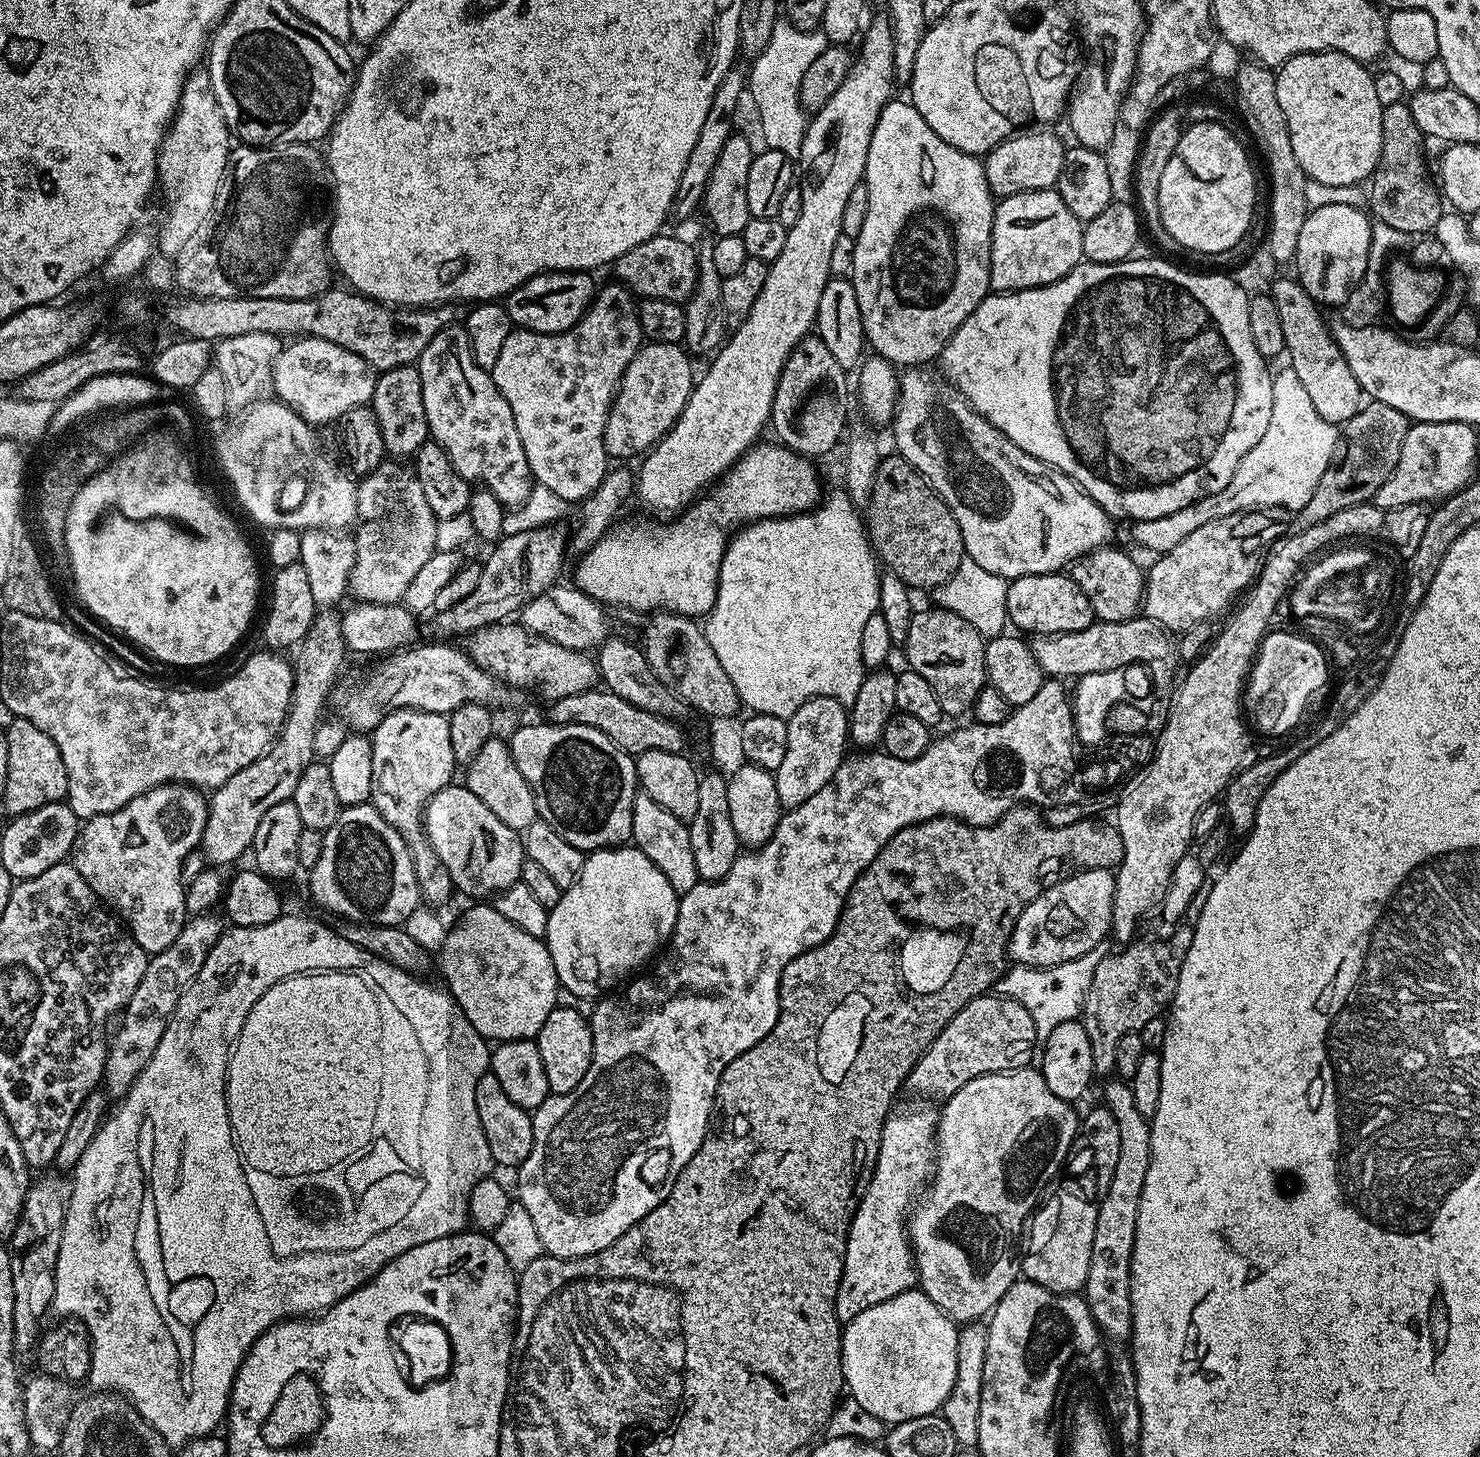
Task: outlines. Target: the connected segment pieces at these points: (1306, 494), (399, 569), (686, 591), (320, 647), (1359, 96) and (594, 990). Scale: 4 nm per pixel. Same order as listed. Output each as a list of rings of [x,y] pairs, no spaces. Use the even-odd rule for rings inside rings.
[[[1291,370],[1280,373],[1277,371],[1272,377],[1270,426],[1266,426],[1266,434],[1258,438],[1258,446],[1254,446],[1254,450],[1250,450],[1250,454],[1246,454],[1246,458],[1238,462],[1238,470],[1234,470],[1234,478],[1230,478],[1230,482],[1226,482],[1226,486],[1223,490],[1218,490],[1218,494],[1210,494],[1196,501],[1195,504],[1182,506],[1182,510],[1174,510],[1174,514],[1166,514],[1166,518],[1135,521],[1129,527],[1130,534],[1138,545],[1146,546],[1152,554],[1163,554],[1174,550],[1174,546],[1178,546],[1178,542],[1194,534],[1198,526],[1206,526],[1206,522],[1214,522],[1230,514],[1257,510],[1284,510],[1280,508],[1298,510],[1306,506],[1306,502],[1310,502],[1310,494],[1314,494],[1318,482],[1322,482],[1322,474],[1326,474],[1326,470],[1334,463],[1341,440],[1341,429],[1335,424],[1326,422],[1326,418],[1322,418],[1322,414],[1314,410],[1314,402],[1310,402],[1306,390],[1302,390],[1302,382],[1298,382],[1298,374]]]
[[[396,458],[385,459],[383,464],[359,481],[356,490],[356,557],[348,583],[351,595],[357,601],[365,600],[371,604],[399,604],[414,574],[422,570],[422,565],[432,557],[436,550],[436,515],[426,502],[422,482],[418,482],[415,467],[406,465]]]
[[[757,442],[749,448],[746,455],[740,457],[740,461],[724,473],[715,484],[711,485],[703,494],[696,497],[683,512],[679,513],[675,518],[669,519],[667,522],[654,522],[658,524],[640,524],[637,528],[631,528],[628,524],[613,523],[612,527],[600,536],[592,546],[584,553],[584,557],[576,564],[576,580],[575,587],[580,588],[587,596],[593,596],[595,600],[599,600],[605,606],[611,604],[621,604],[624,608],[633,608],[636,612],[646,612],[652,614],[657,610],[665,612],[676,612],[678,615],[689,616],[693,618],[707,617],[712,611],[714,602],[716,601],[716,587],[720,581],[720,567],[722,566],[722,558],[724,552],[728,548],[730,537],[737,530],[749,525],[754,520],[768,520],[772,516],[795,516],[797,512],[810,512],[822,499],[822,491],[820,492],[820,476],[816,473],[816,468],[811,459],[800,455],[799,452],[794,452],[790,448],[784,447],[779,442],[771,442],[772,444],[764,444],[765,442]]]
[[[333,607],[317,611],[310,630],[300,641],[293,661],[294,682],[288,712],[276,739],[256,761],[238,770],[225,784],[215,789],[208,800],[208,817],[200,838],[205,861],[212,866],[232,864],[252,846],[254,830],[262,814],[278,802],[291,799],[302,770],[313,761],[314,742],[320,714],[329,701],[334,683],[347,655],[342,638],[341,613]]]
[[[1307,52],[1298,54],[1281,64],[1276,72],[1276,89],[1278,90],[1278,106],[1282,106],[1282,114],[1286,114],[1286,122],[1290,130],[1290,146],[1294,146],[1294,158],[1298,158],[1298,166],[1308,175],[1309,180],[1317,180],[1326,186],[1357,186],[1363,185],[1376,171],[1376,164],[1380,161],[1382,150],[1382,114],[1384,105],[1378,98],[1378,90],[1374,90],[1374,76],[1367,72],[1365,65],[1359,60],[1350,58],[1341,52]]]
[[[613,846],[596,849],[585,859],[578,878],[561,891],[560,901],[548,913],[548,928],[543,939],[550,950],[559,987],[587,1000],[611,993],[619,980],[627,981],[633,974],[639,973],[639,968],[663,944],[665,947],[669,943],[679,909],[680,896],[674,886],[670,886],[666,874],[662,874],[662,870],[658,870],[658,866],[654,866],[654,862],[650,862],[639,848]]]

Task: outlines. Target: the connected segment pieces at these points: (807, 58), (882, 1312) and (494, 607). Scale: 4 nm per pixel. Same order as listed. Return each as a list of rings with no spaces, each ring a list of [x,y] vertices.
[[[779,20],[765,50],[753,59],[753,66],[748,70],[748,96],[750,100],[752,98],[758,112],[763,143],[767,148],[786,154],[791,160],[800,157],[808,125],[808,116],[800,101],[802,78],[827,46],[828,39],[823,31],[802,31],[787,20]]]
[[[922,1290],[899,1292],[886,1302],[878,1302],[878,1306],[870,1306],[870,1310],[862,1310],[858,1318],[843,1325],[840,1342],[844,1383],[851,1399],[888,1426],[901,1424],[910,1418],[937,1415],[946,1398],[950,1398],[950,1390],[954,1390],[959,1337],[957,1321],[951,1320]]]
[[[560,526],[531,528],[505,535],[493,547],[497,548],[489,554],[488,561],[480,564],[478,586],[474,586],[462,602],[454,602],[454,606],[435,613],[437,626],[444,632],[477,632],[480,628],[507,621],[525,608],[533,596],[553,587],[561,579],[564,547],[568,544],[563,530],[556,527]]]

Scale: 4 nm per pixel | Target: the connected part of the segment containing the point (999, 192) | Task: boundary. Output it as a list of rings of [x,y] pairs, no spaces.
[[[1052,130],[1036,131],[1040,132],[1025,131],[1023,134],[1013,135],[996,145],[983,157],[986,182],[990,186],[993,197],[1003,198],[1043,188],[1055,189],[1058,174],[1062,174],[1066,144],[1063,144],[1054,133],[1048,132]]]

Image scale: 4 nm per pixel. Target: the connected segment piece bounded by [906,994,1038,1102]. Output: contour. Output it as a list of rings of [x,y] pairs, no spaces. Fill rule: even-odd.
[[[985,994],[974,998],[962,1010],[958,1010],[958,1014],[954,1014],[954,1018],[948,1021],[948,1025],[942,1030],[942,1034],[938,1034],[938,1038],[934,1038],[932,1045],[922,1054],[922,1058],[908,1076],[906,1084],[909,1089],[912,1087],[916,1091],[913,1093],[917,1097],[927,1098],[933,1102],[943,1102],[958,1090],[962,1090],[962,1086],[966,1086],[966,1082],[974,1078],[1029,1067],[1033,1063],[1037,1048],[1034,1018],[1030,1018],[1028,1011],[1018,1002],[1005,996]]]

